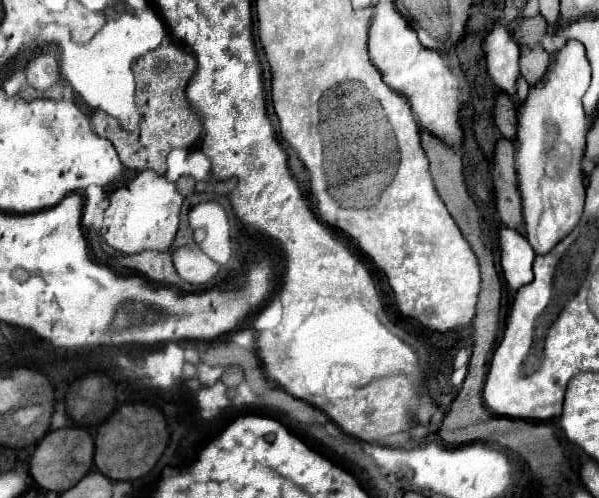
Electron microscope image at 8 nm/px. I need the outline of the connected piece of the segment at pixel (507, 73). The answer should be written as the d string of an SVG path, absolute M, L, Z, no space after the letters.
M495 23L483 39L485 65L489 77L505 91L515 93L515 79L519 75L519 45L513 41L505 25Z

